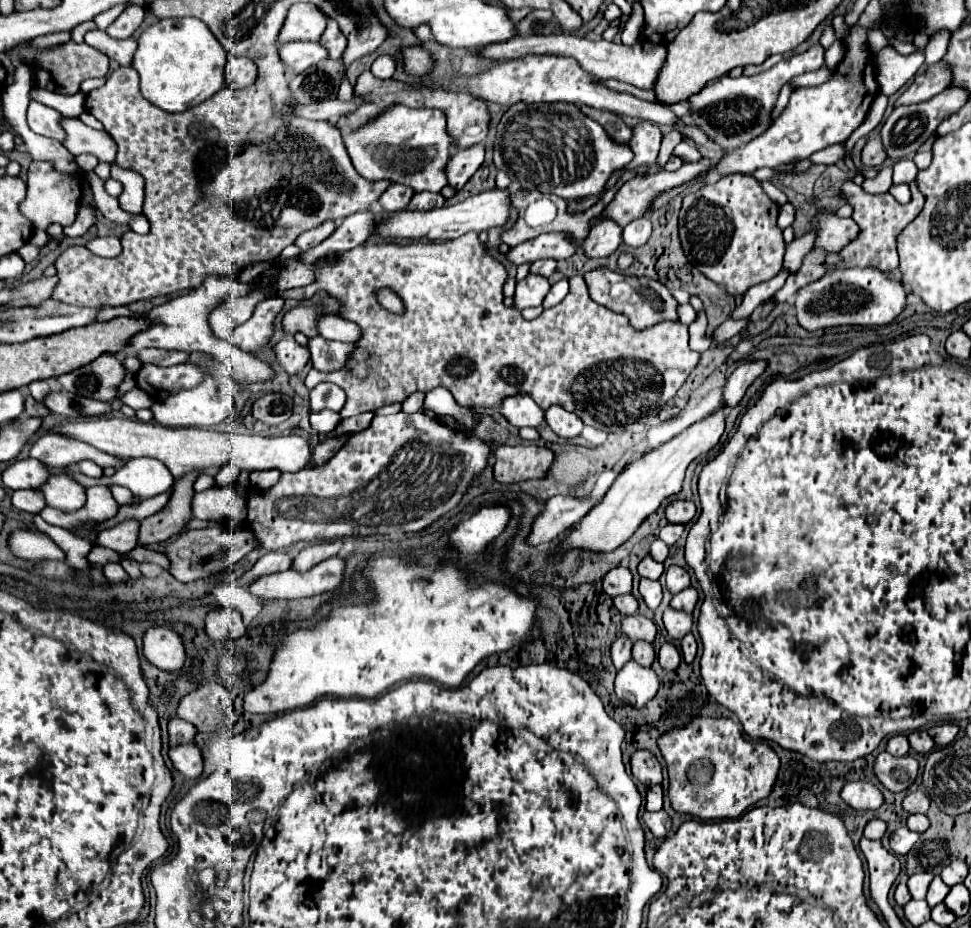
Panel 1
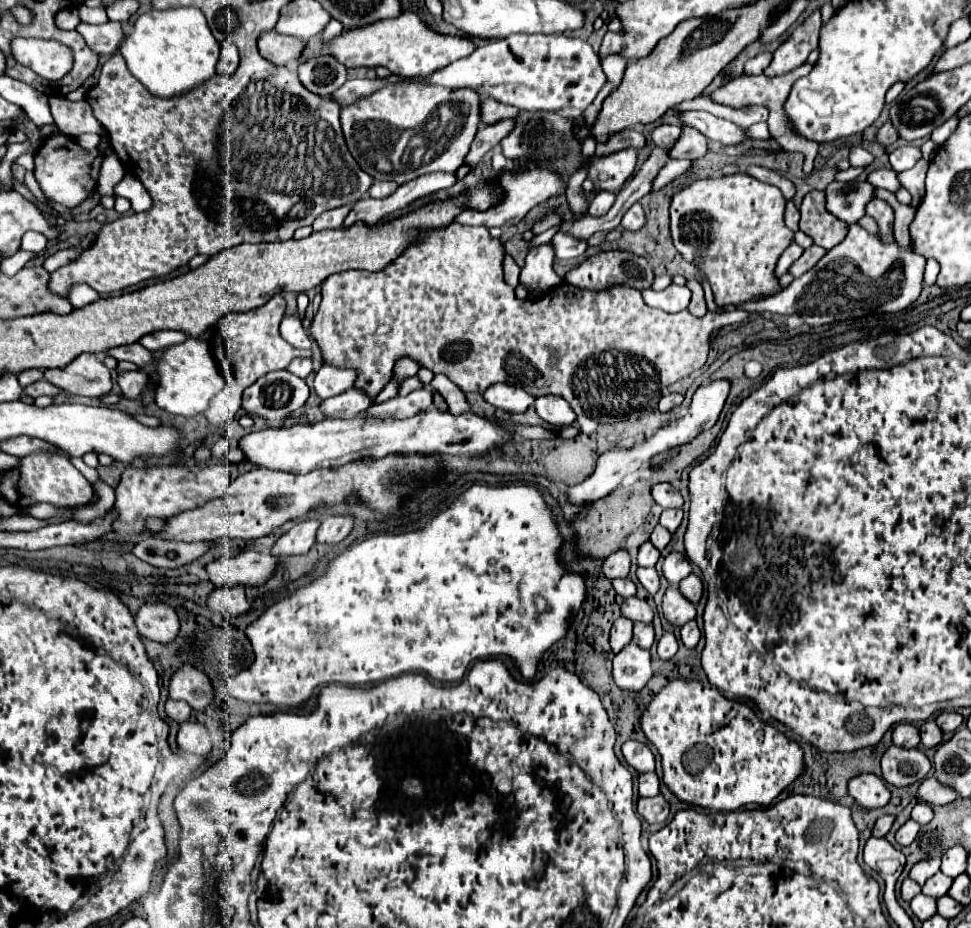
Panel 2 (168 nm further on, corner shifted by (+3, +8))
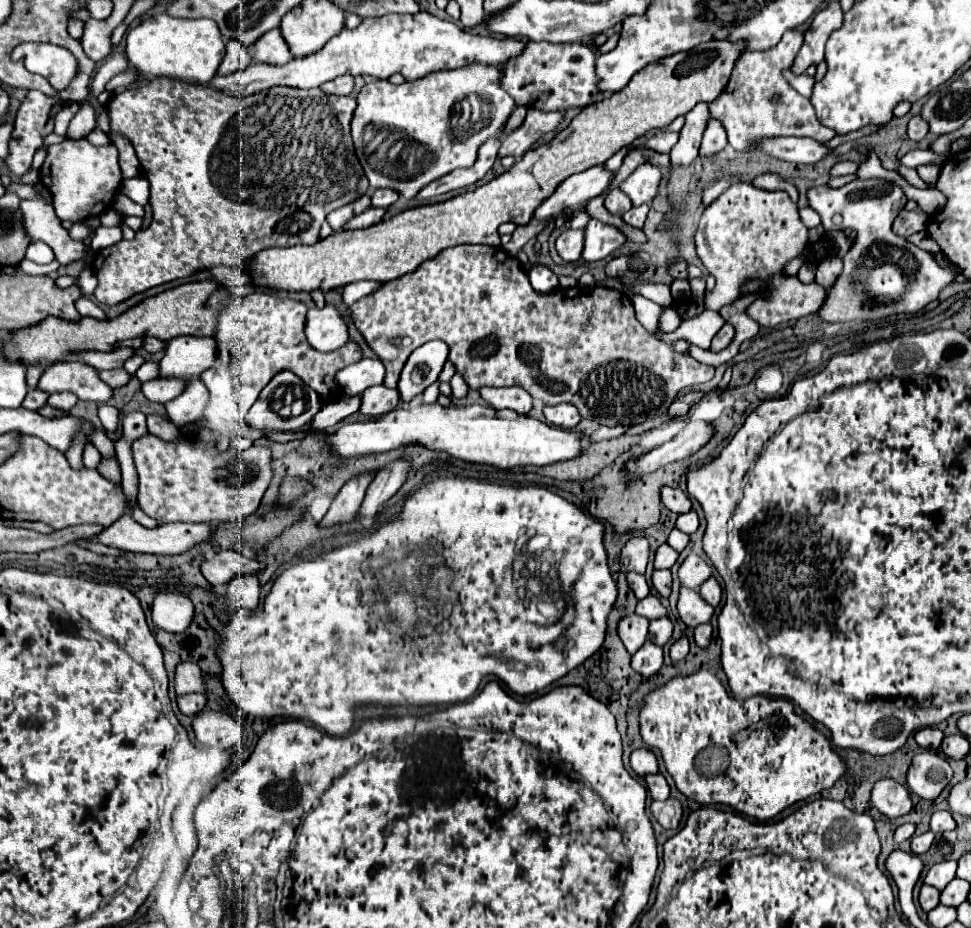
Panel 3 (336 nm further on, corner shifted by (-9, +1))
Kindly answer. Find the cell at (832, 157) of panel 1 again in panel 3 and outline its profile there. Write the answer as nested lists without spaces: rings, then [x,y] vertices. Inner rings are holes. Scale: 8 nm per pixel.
[[[898,165],[898,169],[896,169],[910,185],[914,185],[914,187],[920,187],[920,189],[926,189],[926,183],[918,177],[918,173],[916,173],[916,169],[908,169],[908,167],[904,167],[904,165]]]

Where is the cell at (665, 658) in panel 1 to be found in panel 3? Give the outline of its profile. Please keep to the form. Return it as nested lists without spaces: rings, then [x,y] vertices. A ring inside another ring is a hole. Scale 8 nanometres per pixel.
[[[680,637],[676,643],[672,643],[670,647],[670,659],[672,661],[680,661],[688,655],[688,639],[686,637]]]

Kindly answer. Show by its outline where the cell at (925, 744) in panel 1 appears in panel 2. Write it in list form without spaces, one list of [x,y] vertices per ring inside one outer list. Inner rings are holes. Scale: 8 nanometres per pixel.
[[[928,720],[920,726],[920,736],[922,736],[922,744],[924,748],[936,748],[940,742],[942,742],[942,736],[944,732],[936,726],[936,722]]]

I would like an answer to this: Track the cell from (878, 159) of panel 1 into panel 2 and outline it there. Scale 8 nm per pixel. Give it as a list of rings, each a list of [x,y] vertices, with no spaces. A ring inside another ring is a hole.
[[[886,122],[886,124],[880,128],[876,142],[880,142],[882,146],[890,146],[890,144],[896,144],[896,140],[898,140],[900,136],[898,136],[898,132],[896,132],[892,126],[894,126],[892,122]]]

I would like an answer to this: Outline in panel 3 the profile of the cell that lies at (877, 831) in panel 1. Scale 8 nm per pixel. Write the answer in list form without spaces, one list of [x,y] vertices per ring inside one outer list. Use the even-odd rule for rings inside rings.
[[[912,823],[900,825],[900,827],[896,829],[896,833],[894,833],[894,841],[896,841],[896,845],[900,845],[900,843],[906,841],[906,839],[910,839],[910,837],[914,835],[914,831],[916,831],[916,825],[912,825]]]

